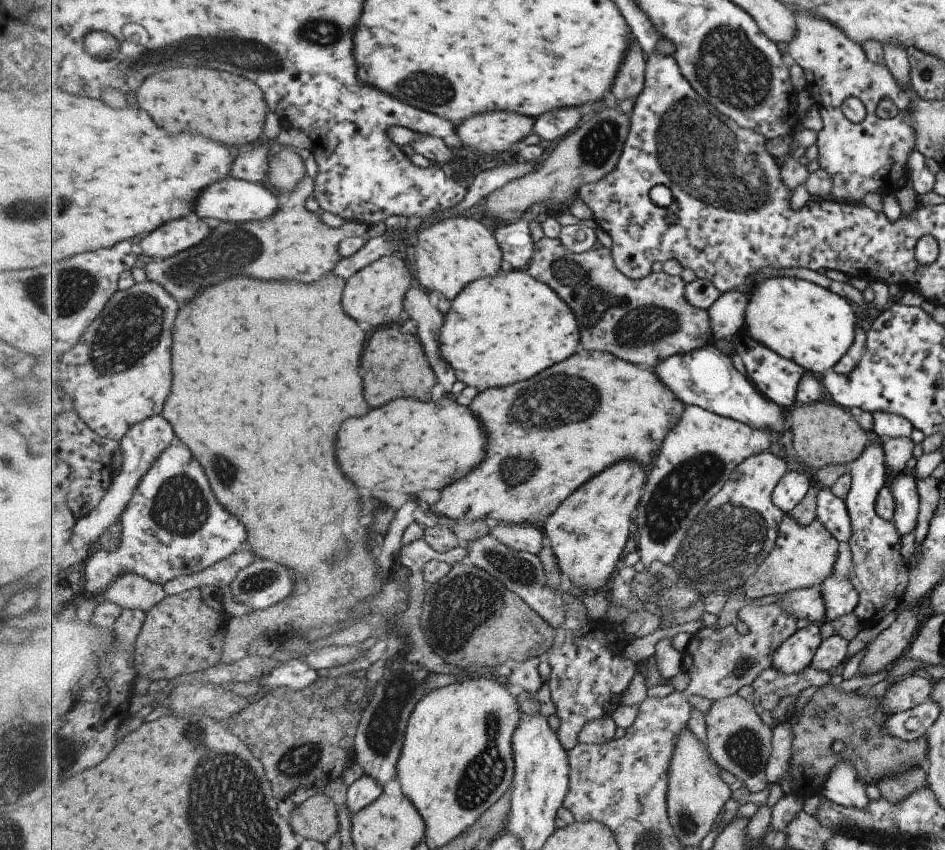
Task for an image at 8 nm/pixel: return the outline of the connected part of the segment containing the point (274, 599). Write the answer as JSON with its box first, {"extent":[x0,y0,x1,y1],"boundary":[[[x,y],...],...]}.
{"extent":[230,556,293,609],"boundary":[[[259,556],[255,557],[253,564],[239,571],[237,578],[230,584],[231,592],[233,594],[233,600],[237,603],[243,603],[251,609],[268,609],[276,604],[279,604],[281,600],[285,600],[291,592],[293,592],[293,572],[281,564],[275,564],[273,560],[257,560]]]}

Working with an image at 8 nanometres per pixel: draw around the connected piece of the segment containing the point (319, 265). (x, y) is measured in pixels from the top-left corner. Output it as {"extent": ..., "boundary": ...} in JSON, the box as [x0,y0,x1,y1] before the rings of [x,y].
{"extent":[141,176,368,305],"boundary":[[[305,176],[301,180],[301,184],[289,192],[289,198],[281,201],[280,209],[277,214],[273,214],[267,220],[259,220],[246,223],[221,222],[215,227],[215,230],[206,238],[185,250],[179,252],[177,256],[164,258],[160,260],[143,260],[141,269],[145,270],[147,279],[161,284],[169,294],[173,294],[173,298],[177,298],[183,305],[189,300],[193,300],[201,290],[205,290],[213,284],[221,284],[233,276],[255,276],[259,280],[295,280],[295,282],[303,282],[310,284],[319,282],[321,278],[327,278],[331,275],[337,264],[343,260],[343,256],[339,254],[339,246],[346,238],[355,237],[359,232],[363,232],[366,236],[368,225],[357,221],[345,221],[340,228],[331,228],[320,220],[320,210],[310,212],[305,208],[305,202],[309,195],[315,190],[315,180],[311,176]]]}

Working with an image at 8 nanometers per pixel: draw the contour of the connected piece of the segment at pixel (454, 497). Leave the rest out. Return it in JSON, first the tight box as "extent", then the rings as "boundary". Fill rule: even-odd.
{"extent":[432,348,686,524],"boundary":[[[580,348],[577,354],[573,354],[569,360],[560,362],[559,364],[551,366],[543,373],[539,373],[537,377],[523,382],[517,382],[509,386],[495,387],[484,391],[479,391],[477,396],[472,400],[469,408],[475,412],[475,416],[481,420],[481,424],[487,428],[489,432],[489,446],[487,446],[487,456],[485,460],[473,470],[469,472],[467,477],[461,478],[460,481],[453,485],[447,486],[442,492],[440,500],[432,507],[433,512],[437,515],[444,515],[462,523],[470,523],[474,520],[487,520],[490,523],[506,522],[511,524],[535,524],[541,519],[548,519],[555,514],[556,511],[576,492],[580,486],[585,485],[591,481],[593,476],[605,472],[607,468],[611,468],[613,464],[631,460],[638,460],[643,466],[649,464],[653,458],[659,456],[663,442],[667,438],[667,434],[677,426],[677,422],[681,420],[683,412],[685,412],[686,404],[683,404],[675,392],[671,392],[669,386],[665,386],[661,382],[661,378],[653,372],[653,370],[646,368],[639,368],[636,364],[625,362],[621,358],[617,358],[614,354],[600,351],[590,351]]]}

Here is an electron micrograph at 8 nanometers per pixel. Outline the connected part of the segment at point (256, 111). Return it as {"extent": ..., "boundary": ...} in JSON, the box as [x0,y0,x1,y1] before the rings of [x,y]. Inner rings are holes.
{"extent":[137,66,270,146],"boundary":[[[179,66],[149,76],[137,90],[137,100],[171,132],[197,130],[197,134],[221,138],[221,142],[229,146],[245,146],[251,142],[257,144],[261,140],[259,134],[263,134],[265,118],[270,111],[263,91],[255,82],[237,74],[203,66]]]}

